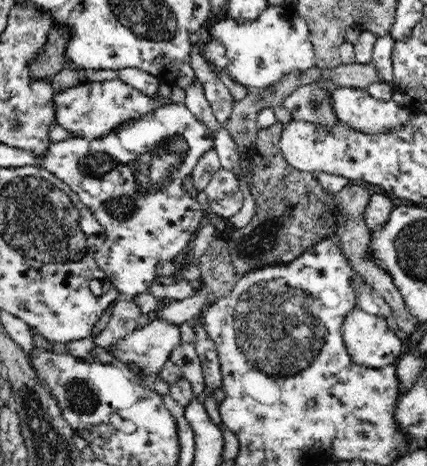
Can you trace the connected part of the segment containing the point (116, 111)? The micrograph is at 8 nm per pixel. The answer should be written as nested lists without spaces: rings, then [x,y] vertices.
[[[119,78],[110,81],[77,84],[66,90],[55,93],[52,97],[55,124],[71,134],[71,138],[103,139],[113,129],[123,128],[129,123],[139,121],[163,105],[161,98],[149,97]]]

